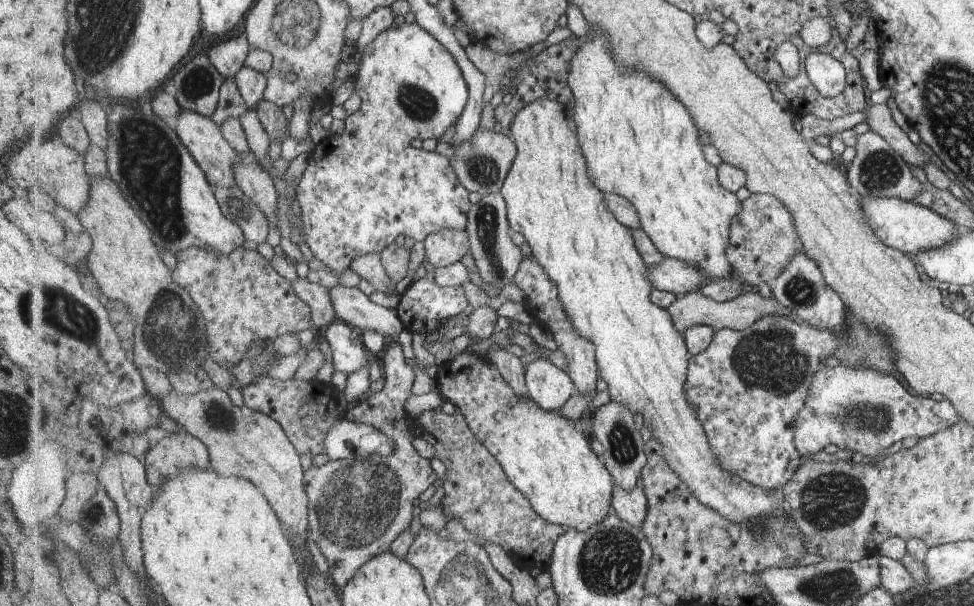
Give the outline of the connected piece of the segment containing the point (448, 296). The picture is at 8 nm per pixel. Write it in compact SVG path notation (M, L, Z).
M427 259L423 261L427 262L425 265L426 274L412 282L401 294L401 299L396 309L407 331L429 334L437 330L442 331L443 322L459 316L469 306L469 298L467 298L467 294L465 294L462 287L442 287L436 281L436 266Z

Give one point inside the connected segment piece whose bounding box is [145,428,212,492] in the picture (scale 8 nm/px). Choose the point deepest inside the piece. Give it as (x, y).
(181, 448)

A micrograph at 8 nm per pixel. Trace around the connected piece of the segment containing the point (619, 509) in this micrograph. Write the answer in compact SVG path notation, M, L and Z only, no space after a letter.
M615 484L612 494L612 508L623 519L636 527L641 527L648 511L648 498L639 486L625 490Z

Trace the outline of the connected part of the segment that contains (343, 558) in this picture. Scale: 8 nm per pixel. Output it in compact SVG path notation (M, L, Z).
M391 340L385 343L384 350L380 356L381 364L384 368L385 386L381 392L377 392L373 398L369 394L365 395L365 402L381 402L377 406L355 406L347 414L349 420L359 420L359 418L377 418L379 428L385 430L394 441L395 450L389 457L381 457L380 454L370 454L369 456L355 457L351 454L331 458L329 462L320 467L311 466L305 474L305 485L307 489L307 528L310 532L311 540L314 540L319 549L327 558L329 572L334 578L338 587L343 588L350 582L356 572L373 557L382 552L391 550L391 544L405 530L411 526L413 512L415 512L415 500L419 498L421 492L425 492L433 482L438 480L437 472L431 466L431 459L422 458L419 452L413 446L413 436L409 431L409 426L405 424L409 415L406 409L406 402L409 396L413 394L413 384L415 384L415 370L407 364L403 356L403 348L397 340Z

